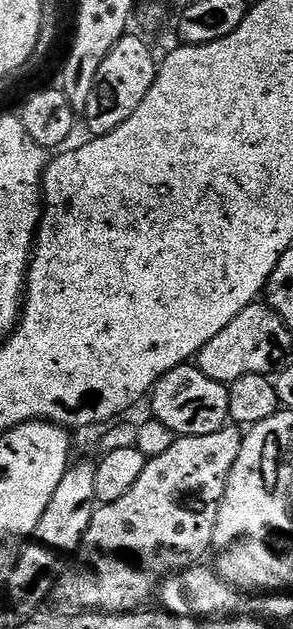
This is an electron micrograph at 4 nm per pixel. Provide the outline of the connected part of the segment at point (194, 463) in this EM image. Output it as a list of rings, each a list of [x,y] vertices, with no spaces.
[[[229,423],[224,428],[214,431],[214,435],[198,435],[197,437],[177,437],[176,441],[170,447],[170,451],[166,451],[162,455],[145,460],[142,475],[138,475],[138,483],[134,483],[134,487],[130,487],[130,491],[126,491],[126,495],[122,495],[122,499],[114,499],[114,503],[106,503],[100,505],[95,510],[90,519],[90,527],[86,527],[84,532],[83,552],[88,552],[92,556],[92,566],[89,569],[76,569],[61,573],[58,582],[58,597],[64,601],[69,601],[69,606],[75,607],[77,610],[97,609],[103,613],[134,613],[149,604],[148,601],[153,600],[154,594],[157,592],[158,586],[164,578],[171,573],[179,573],[181,569],[188,569],[192,565],[201,564],[205,560],[208,549],[213,548],[212,536],[216,530],[216,520],[218,519],[218,511],[220,504],[224,498],[226,491],[226,483],[228,476],[234,465],[234,459],[238,457],[238,451],[244,442],[244,433],[237,426]]]

